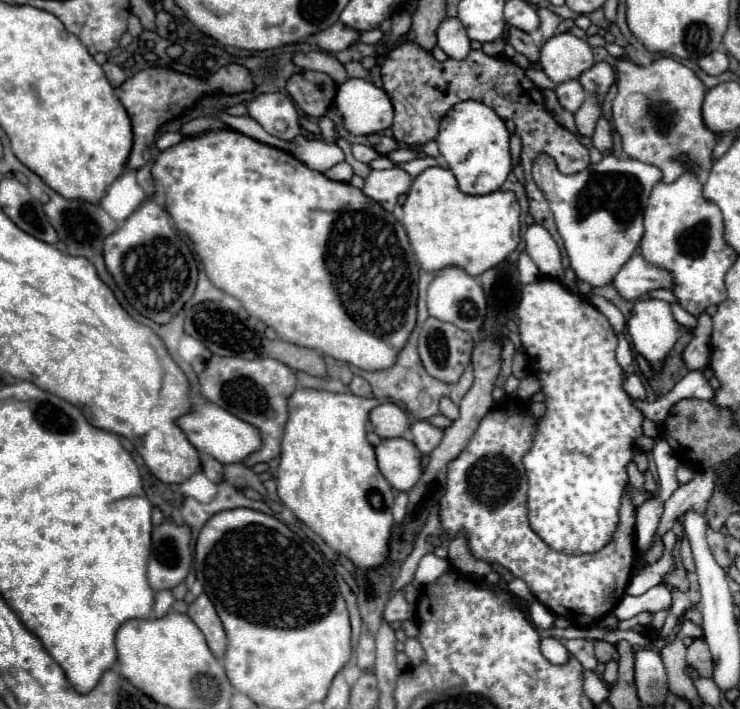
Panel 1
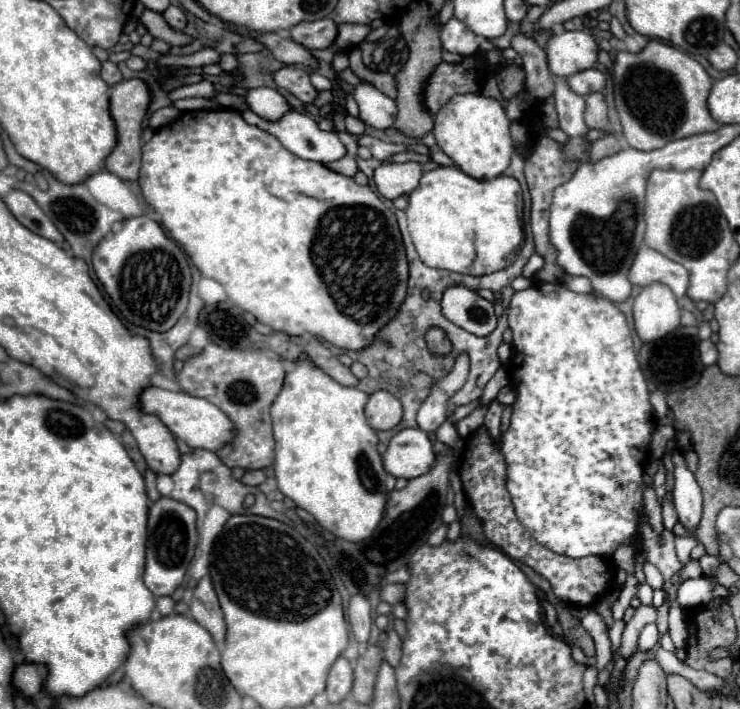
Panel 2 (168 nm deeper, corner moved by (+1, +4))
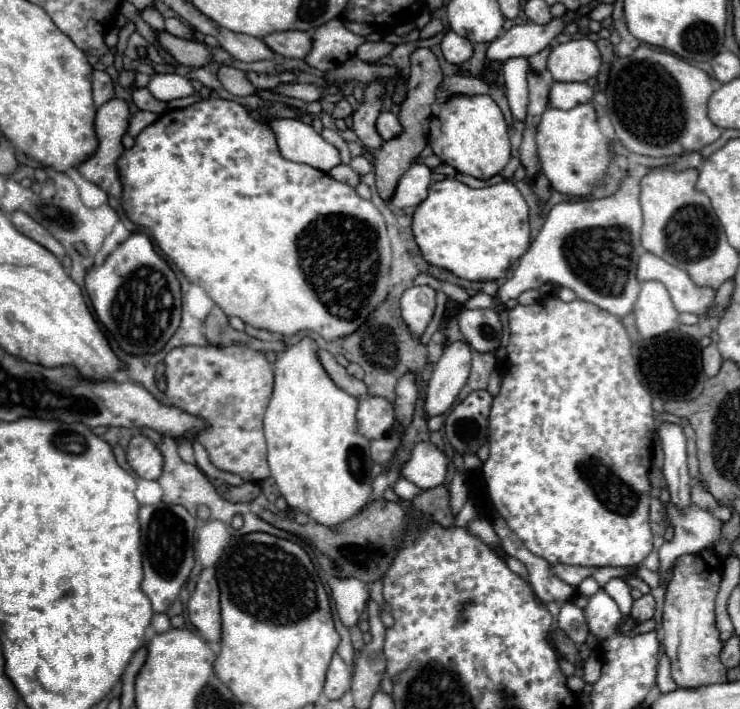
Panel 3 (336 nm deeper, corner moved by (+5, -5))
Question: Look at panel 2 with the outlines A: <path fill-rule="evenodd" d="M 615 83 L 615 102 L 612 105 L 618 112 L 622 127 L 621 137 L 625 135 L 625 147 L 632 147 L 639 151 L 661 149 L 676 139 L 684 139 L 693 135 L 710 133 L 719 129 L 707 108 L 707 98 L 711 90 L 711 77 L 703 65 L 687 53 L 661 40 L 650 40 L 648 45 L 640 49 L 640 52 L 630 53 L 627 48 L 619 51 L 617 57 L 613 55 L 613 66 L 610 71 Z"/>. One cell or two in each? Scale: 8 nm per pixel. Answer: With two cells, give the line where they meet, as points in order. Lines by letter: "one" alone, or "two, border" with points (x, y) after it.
A: one

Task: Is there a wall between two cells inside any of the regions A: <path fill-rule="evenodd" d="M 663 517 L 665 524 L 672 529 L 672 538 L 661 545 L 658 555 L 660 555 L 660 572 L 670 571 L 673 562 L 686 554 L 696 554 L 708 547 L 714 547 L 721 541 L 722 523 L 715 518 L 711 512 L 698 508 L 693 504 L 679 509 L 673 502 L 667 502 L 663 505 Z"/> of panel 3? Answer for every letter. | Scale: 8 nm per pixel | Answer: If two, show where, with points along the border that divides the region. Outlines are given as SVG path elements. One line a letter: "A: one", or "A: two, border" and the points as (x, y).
A: one

